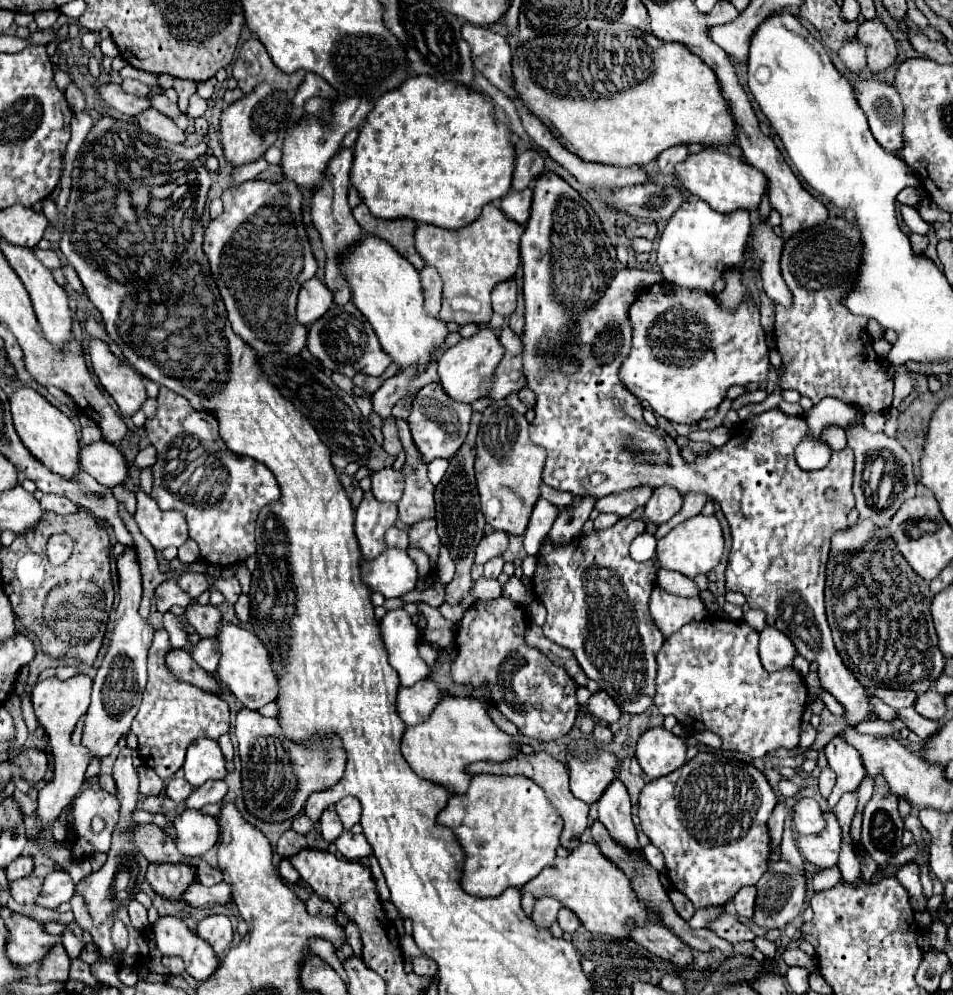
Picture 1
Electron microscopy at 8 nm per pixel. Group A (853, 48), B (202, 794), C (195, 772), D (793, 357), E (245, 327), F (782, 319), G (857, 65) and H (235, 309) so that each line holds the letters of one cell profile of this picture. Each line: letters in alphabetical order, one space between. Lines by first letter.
A G
B
C
D F
E H

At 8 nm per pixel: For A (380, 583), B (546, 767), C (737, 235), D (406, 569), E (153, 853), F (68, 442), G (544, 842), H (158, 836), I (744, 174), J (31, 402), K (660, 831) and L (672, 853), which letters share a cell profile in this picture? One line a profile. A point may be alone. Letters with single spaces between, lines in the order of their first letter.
A D
B
C
E H
F J
G
I
K L

